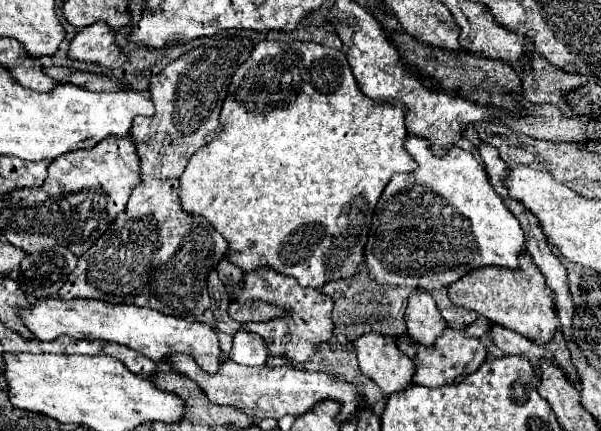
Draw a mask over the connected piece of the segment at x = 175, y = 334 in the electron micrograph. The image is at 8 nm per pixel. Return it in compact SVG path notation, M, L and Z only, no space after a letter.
M41 298L33 306L17 308L23 324L37 336L37 340L55 340L59 336L87 338L87 340L107 340L123 344L153 362L163 360L169 354L181 352L193 356L197 364L215 374L221 364L221 348L211 326L201 322L187 322L185 318L165 316L151 308L141 308L135 304L109 304L101 300L59 300L59 298Z

